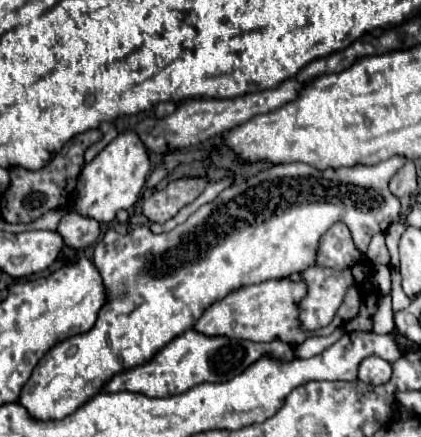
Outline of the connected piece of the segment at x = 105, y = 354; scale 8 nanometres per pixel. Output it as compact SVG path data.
M392 156L388 160L382 160L374 166L358 166L358 168L340 168L340 170L316 170L316 168L310 168L308 164L280 164L280 166L270 166L262 172L258 172L256 176L252 176L250 180L242 182L242 184L236 184L236 186L230 186L226 188L224 192L220 192L216 196L216 200L204 204L200 210L196 210L184 224L178 224L174 230L170 232L164 232L164 234L152 234L150 228L146 226L140 226L136 228L134 232L130 234L118 234L116 230L108 230L104 234L104 238L96 244L94 248L94 266L100 270L102 278L104 278L104 284L106 284L106 292L110 296L110 300L106 302L106 308L102 308L102 312L98 314L98 324L86 332L86 334L78 334L78 336L72 336L60 344L56 344L40 362L38 366L34 368L30 380L24 384L22 392L20 392L20 398L18 398L18 404L24 406L28 410L28 414L34 418L34 420L62 420L62 416L68 416L70 412L74 412L74 408L80 408L86 400L90 400L90 396L96 396L102 386L106 384L106 380L110 380L110 376L118 374L118 372L124 372L126 368L134 368L138 364L144 364L146 360L150 360L150 356L154 356L154 352L158 352L158 348L164 348L170 340L174 340L174 336L180 336L182 332L186 332L194 320L198 320L198 316L202 316L202 312L214 302L214 300L220 300L224 298L226 294L242 288L242 286L248 286L248 284L260 284L264 280L270 280L270 278L288 278L292 272L300 272L304 268L308 268L310 264L314 264L314 256L316 256L316 246L318 246L318 240L320 236L334 224L334 222L344 222L350 230L352 230L352 236L354 236L354 242L358 244L358 248L362 248L362 252L366 252L368 244L370 244L370 238L378 232L386 232L386 228L396 222L400 218L400 200L396 196L392 196L388 192L388 182L392 180L392 176L398 172L398 168L404 164L404 158L402 156Z

